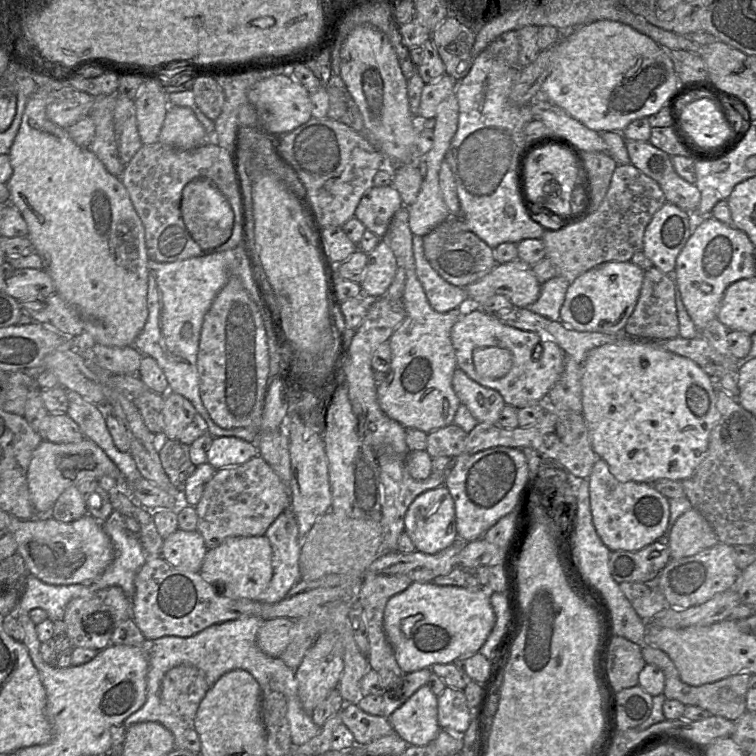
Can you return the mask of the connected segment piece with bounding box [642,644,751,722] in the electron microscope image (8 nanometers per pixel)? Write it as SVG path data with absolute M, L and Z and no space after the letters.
M652 645L642 646L642 656L646 664L658 666L665 675L664 696L666 699L677 700L685 706L697 706L710 712L711 715L724 717L728 720L736 722L746 712L746 694L751 675L749 673L740 673L722 680L701 685L690 686L684 683L679 672L667 653Z

